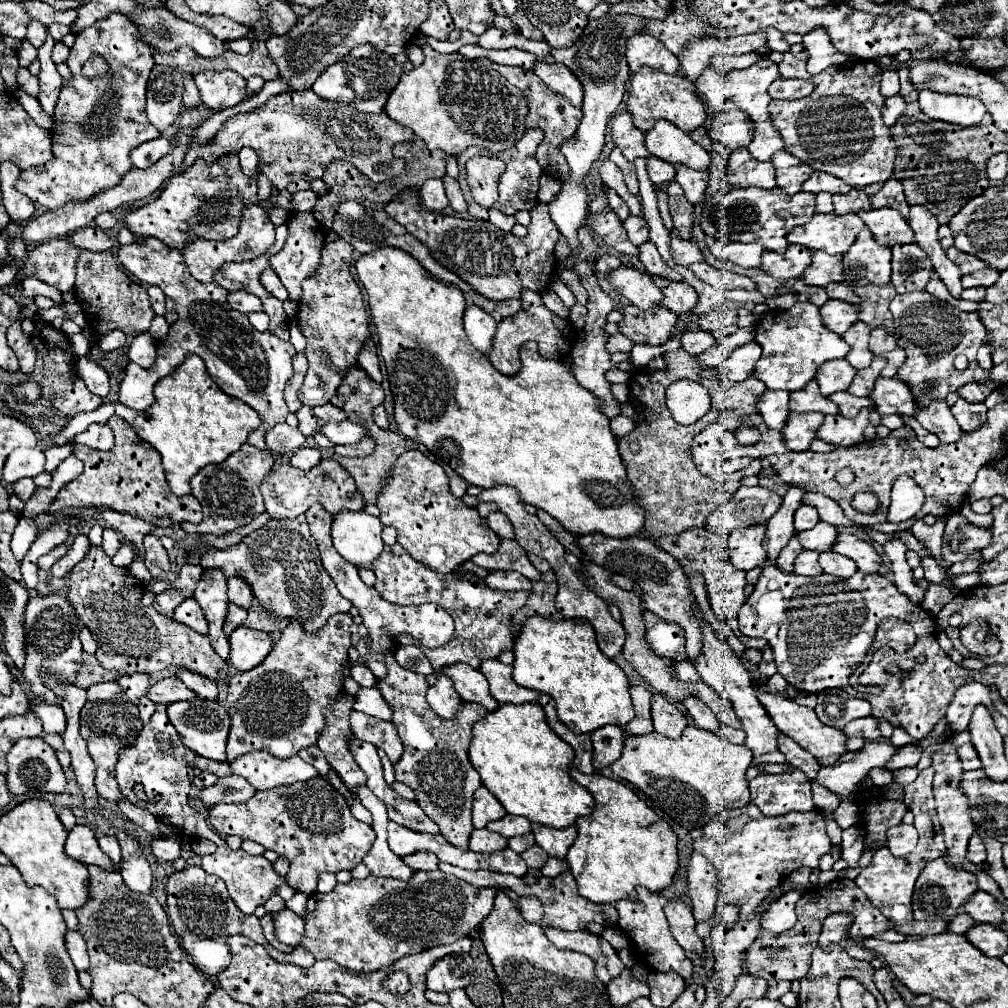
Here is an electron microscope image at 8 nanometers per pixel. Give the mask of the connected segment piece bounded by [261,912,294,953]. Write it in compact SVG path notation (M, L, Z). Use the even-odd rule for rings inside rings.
M267 912L265 916L261 919L262 929L264 932L265 938L274 946L276 949L281 952L290 953L294 949L291 946L287 946L285 944L280 943L275 936L274 933L274 921L273 921L273 913Z

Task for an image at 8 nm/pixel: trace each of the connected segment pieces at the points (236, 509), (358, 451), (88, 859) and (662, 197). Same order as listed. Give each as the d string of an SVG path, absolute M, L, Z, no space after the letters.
M244 444L238 452L234 452L226 462L222 464L210 464L204 466L194 478L192 478L192 494L200 500L204 520L200 524L182 522L180 526L188 534L204 532L204 534L228 534L236 528L242 528L250 524L258 514L264 512L264 502L260 494L260 484L264 482L266 474L274 466L274 458L270 450L258 452L258 448Z
M370 436L352 446L334 446L334 452L338 452L340 456L370 456L374 450L376 450L376 444Z
M78 824L68 832L66 854L70 858L76 858L82 864L98 864L104 870L114 870L110 858L98 846L96 834L84 824Z
M658 192L656 196L659 213L662 216L662 220L664 220L664 226L666 226L666 230L672 230L674 224L672 224L672 216L670 216L670 210L668 210L668 195L666 192Z

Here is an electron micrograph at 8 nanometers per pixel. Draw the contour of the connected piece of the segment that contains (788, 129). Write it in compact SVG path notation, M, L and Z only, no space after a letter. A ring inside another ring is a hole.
M808 50L800 52L798 56L786 52L784 60L778 64L780 74L784 78L806 78L814 82L814 92L800 100L772 100L768 104L772 126L782 136L786 150L794 154L798 160L810 164L818 172L828 172L832 176L842 178L846 184L864 190L868 196L876 194L882 188L882 182L886 182L892 176L896 158L896 144L890 136L890 128L882 122L882 106L886 102L886 98L880 92L882 68L872 60L856 60L842 66L834 64L824 72L812 76L806 72L806 60L808 60Z

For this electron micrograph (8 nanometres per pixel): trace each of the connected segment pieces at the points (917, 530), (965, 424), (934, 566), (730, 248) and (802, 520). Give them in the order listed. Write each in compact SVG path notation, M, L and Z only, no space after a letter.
M918 520L918 522L912 526L912 534L930 548L930 552L934 554L936 560L942 560L942 562L944 562L944 558L942 558L942 554L940 554L942 534L944 534L944 524L942 524L942 522L936 522L934 526L928 526L928 524L924 524L922 520Z
M964 398L952 406L952 414L964 432L978 430L986 422L986 410L988 408L982 402L968 402Z
M920 548L920 550L916 550L918 554L920 554L920 558L922 558L922 568L924 568L924 578L928 580L928 582L942 582L944 580L944 576L946 576L946 570L928 554L928 550L926 548Z
M706 236L710 252L718 260L730 260L742 268L758 268L764 248L760 244L742 244L742 242L720 242L714 236Z
M802 504L802 506L796 510L796 514L794 514L794 528L796 528L798 532L810 530L810 528L814 528L818 522L820 522L820 518L818 518L818 510L816 510L814 506Z

